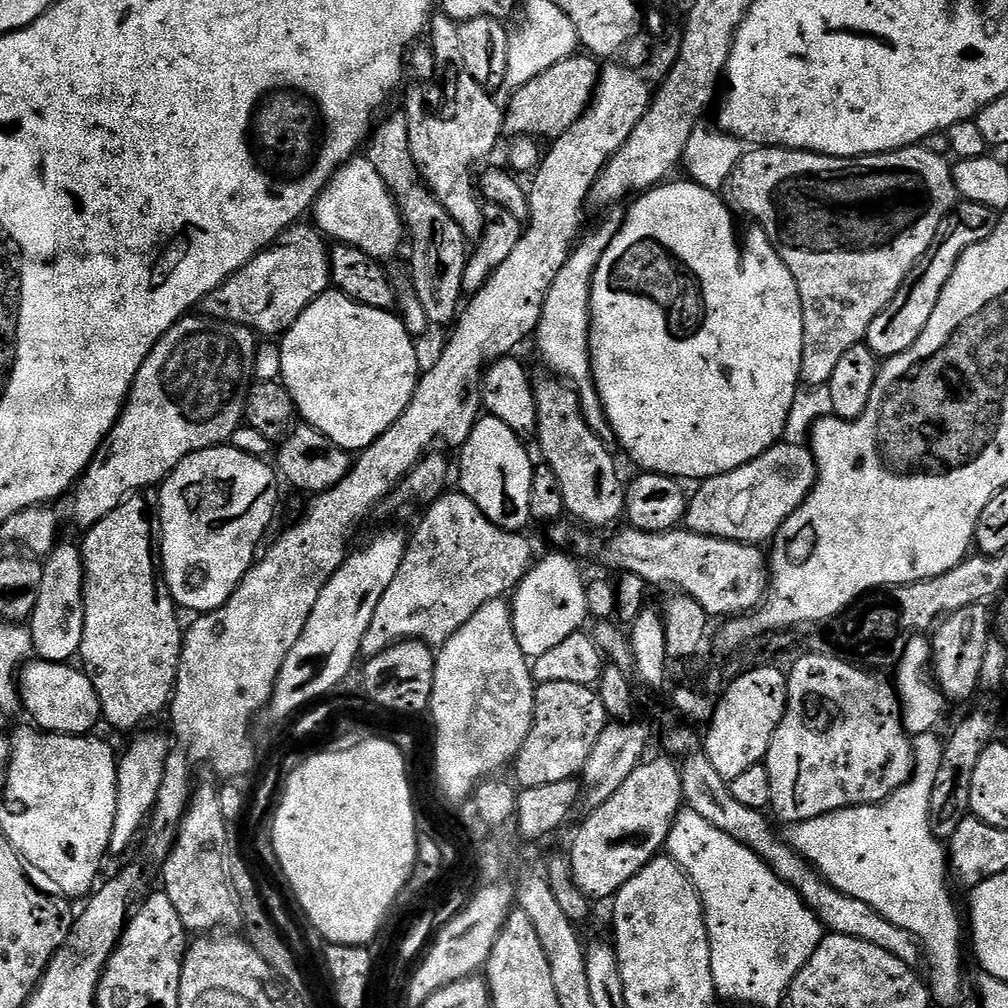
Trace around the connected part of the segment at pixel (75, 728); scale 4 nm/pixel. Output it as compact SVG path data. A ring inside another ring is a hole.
M34 660L27 663L19 673L18 687L21 705L41 731L54 732L64 736L89 735L95 731L103 712L98 702L97 691L86 672L74 669L70 664L46 663Z

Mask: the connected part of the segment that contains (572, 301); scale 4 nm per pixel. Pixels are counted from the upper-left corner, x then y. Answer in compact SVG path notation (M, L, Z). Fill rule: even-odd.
M608 216L592 233L585 235L572 249L570 258L562 270L558 270L558 278L554 278L554 286L550 286L550 294L546 294L546 302L542 306L542 318L534 333L536 348L549 368L549 373L563 378L571 384L578 396L582 414L586 418L586 426L598 434L603 444L611 445L614 437L612 427L604 413L596 383L592 377L592 355L590 354L590 334L592 333L592 279L598 270L598 262L602 262L602 254L606 254L606 246L618 234L621 217Z

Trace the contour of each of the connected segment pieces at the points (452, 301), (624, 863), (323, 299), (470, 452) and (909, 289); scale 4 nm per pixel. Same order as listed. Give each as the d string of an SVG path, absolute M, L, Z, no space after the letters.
M403 111L396 112L385 124L379 124L371 129L366 141L366 155L370 166L374 166L374 170L378 170L378 175L382 177L382 182L386 182L400 209L400 219L404 221L410 244L412 240L411 291L422 306L429 325L451 325L462 308L460 296L465 295L464 271L470 255L469 241L462 226L450 218L448 211L436 201L436 196L420 175L414 154L410 154L407 115Z
M660 754L657 760L648 758L637 766L630 774L630 778L626 778L626 782L622 782L622 786L618 786L618 790L614 790L610 798L606 798L606 802L591 809L592 813L581 822L580 829L572 840L572 877L576 879L576 884L584 895L593 901L607 901L615 897L619 888L630 882L630 878L634 878L634 874L642 871L651 860L655 860L661 849L667 845L672 824L676 821L683 804L680 764L675 759Z
M339 290L323 292L290 326L279 341L281 374L279 379L292 396L297 413L303 423L311 424L331 444L343 448L345 453L359 454L374 442L410 406L416 381L422 373L415 357L416 341L403 319L392 312L362 306Z
M484 414L477 419L470 438L458 452L458 456L460 456L459 491L464 492L466 498L470 498L470 502L474 502L474 506L478 506L478 510L482 510L482 514L486 514L486 518L490 518L490 522L494 522L494 526L507 532L523 533L524 527L532 520L530 482L532 481L534 461L528 457L524 444L525 441L522 437L514 434L514 430L510 430L510 426L506 426L506 422L498 422L498 418Z
M967 202L957 203L938 243L913 266L898 294L894 294L890 306L886 306L886 310L882 310L882 314L878 314L874 322L870 322L866 343L876 357L897 356L902 354L902 350L910 350L910 346L918 342L922 330L926 330L926 322L930 322L930 314L934 314L934 306L938 306L938 298L942 298L946 282L950 282L950 274L954 274L958 258L970 246L990 238L990 234L994 234L996 229L997 219L998 213L992 208Z

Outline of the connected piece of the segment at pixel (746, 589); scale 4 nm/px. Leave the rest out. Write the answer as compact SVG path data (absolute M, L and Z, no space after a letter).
M561 518L547 528L555 551L573 558L597 556L616 574L638 574L650 586L669 584L677 593L694 598L712 618L735 618L754 612L768 594L770 560L765 549L754 544L694 534L683 527L668 532L643 532L631 526L624 526L604 544L600 537L603 535L571 518Z

